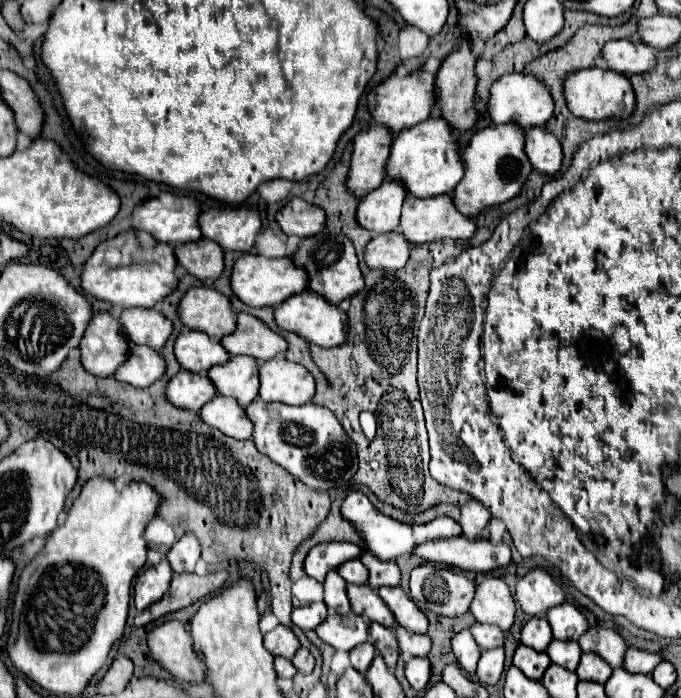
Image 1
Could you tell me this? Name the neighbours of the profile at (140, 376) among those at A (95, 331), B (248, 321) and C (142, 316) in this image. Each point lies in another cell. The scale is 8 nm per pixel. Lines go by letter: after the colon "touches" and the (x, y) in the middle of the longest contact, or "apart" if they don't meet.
A: touches (124, 361)
B: apart
C: touches (146, 346)

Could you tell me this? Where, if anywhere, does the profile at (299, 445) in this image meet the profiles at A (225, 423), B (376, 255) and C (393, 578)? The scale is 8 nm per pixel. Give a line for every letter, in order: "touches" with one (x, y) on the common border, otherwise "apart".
A: touches (251, 421)
B: apart
C: apart

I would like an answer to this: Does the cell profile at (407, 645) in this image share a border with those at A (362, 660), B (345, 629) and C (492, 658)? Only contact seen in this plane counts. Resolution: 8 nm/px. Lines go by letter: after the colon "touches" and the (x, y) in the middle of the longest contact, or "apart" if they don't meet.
A: apart
B: apart
C: apart

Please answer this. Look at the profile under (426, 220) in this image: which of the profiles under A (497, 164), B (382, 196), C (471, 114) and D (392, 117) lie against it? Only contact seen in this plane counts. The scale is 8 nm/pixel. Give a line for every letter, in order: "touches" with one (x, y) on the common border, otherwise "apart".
A: touches (459, 210)
B: touches (400, 212)
C: apart
D: apart

